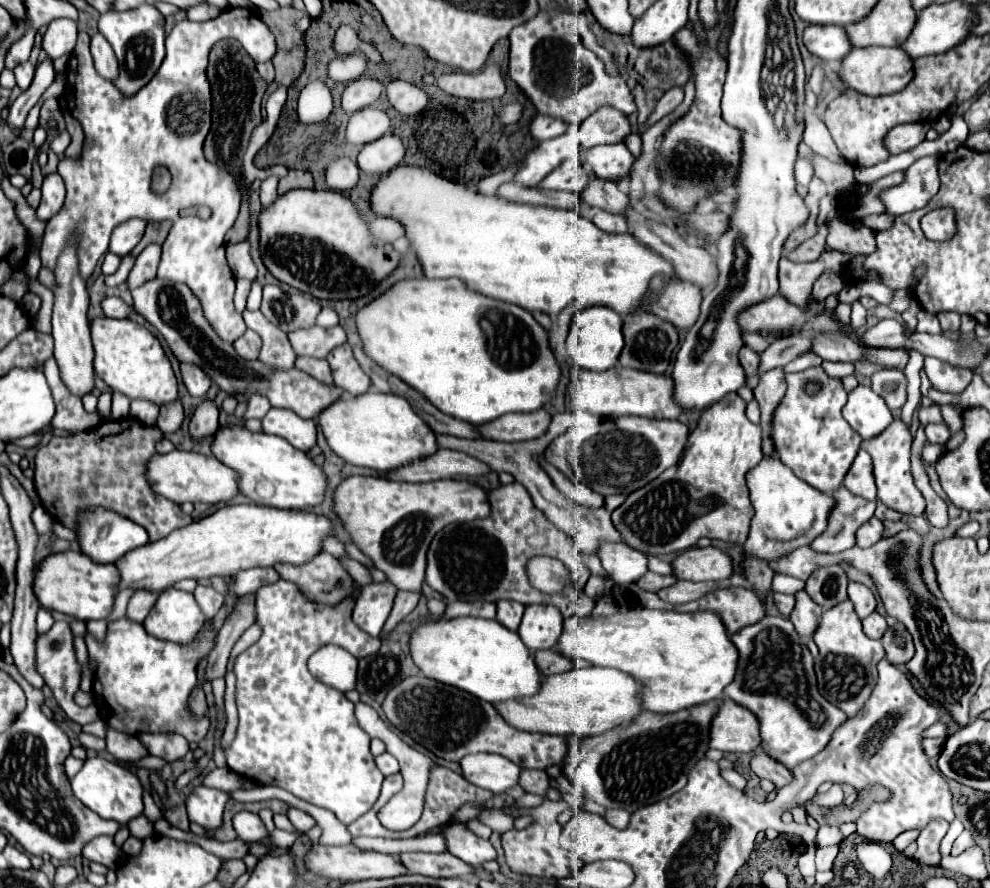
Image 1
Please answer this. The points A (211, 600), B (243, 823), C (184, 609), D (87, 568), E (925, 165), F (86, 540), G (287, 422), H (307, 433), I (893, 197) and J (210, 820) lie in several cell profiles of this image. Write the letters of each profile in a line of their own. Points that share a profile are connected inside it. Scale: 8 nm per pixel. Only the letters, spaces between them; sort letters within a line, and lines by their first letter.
A
B
C
D
E I
F
G H
J

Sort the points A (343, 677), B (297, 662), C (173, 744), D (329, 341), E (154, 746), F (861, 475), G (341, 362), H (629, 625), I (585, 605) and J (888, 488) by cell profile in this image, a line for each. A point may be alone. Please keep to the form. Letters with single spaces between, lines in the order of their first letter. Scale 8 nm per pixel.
A
B
C E
D
F
G
H
I
J

